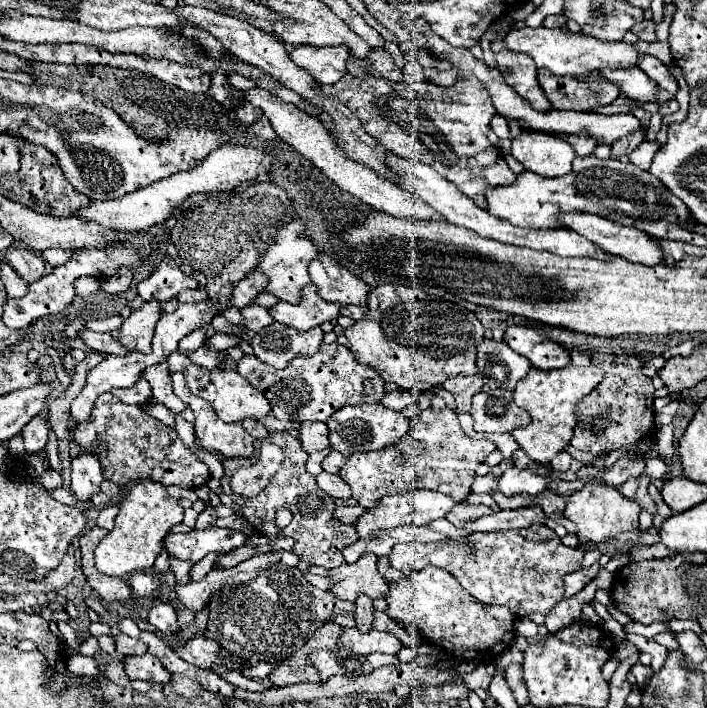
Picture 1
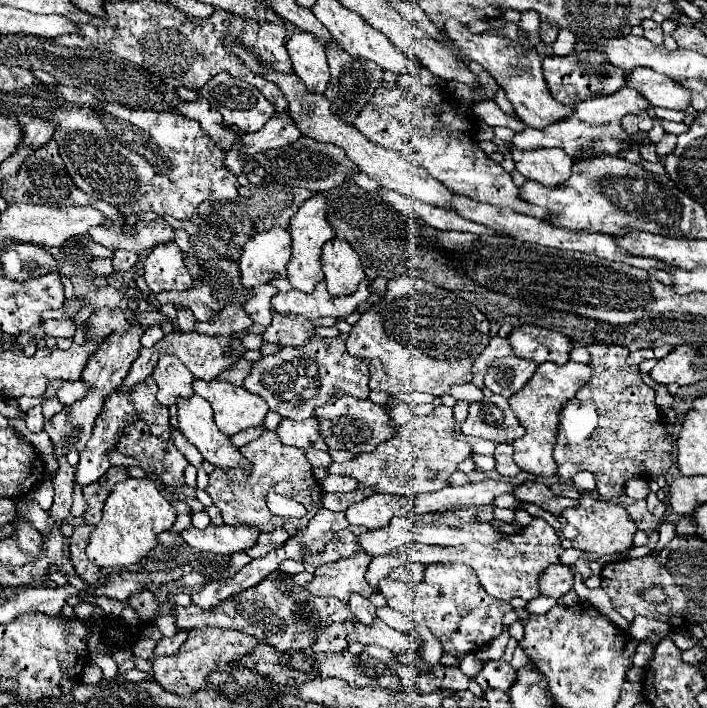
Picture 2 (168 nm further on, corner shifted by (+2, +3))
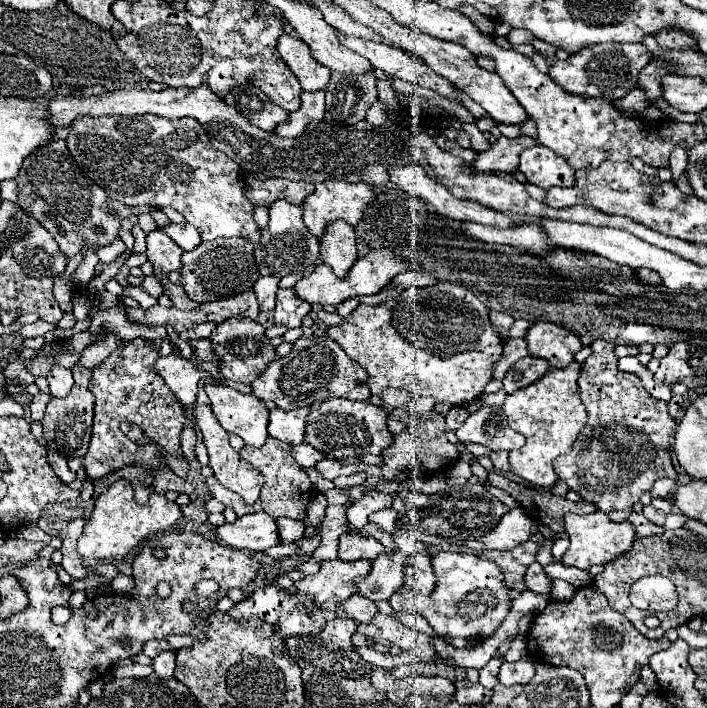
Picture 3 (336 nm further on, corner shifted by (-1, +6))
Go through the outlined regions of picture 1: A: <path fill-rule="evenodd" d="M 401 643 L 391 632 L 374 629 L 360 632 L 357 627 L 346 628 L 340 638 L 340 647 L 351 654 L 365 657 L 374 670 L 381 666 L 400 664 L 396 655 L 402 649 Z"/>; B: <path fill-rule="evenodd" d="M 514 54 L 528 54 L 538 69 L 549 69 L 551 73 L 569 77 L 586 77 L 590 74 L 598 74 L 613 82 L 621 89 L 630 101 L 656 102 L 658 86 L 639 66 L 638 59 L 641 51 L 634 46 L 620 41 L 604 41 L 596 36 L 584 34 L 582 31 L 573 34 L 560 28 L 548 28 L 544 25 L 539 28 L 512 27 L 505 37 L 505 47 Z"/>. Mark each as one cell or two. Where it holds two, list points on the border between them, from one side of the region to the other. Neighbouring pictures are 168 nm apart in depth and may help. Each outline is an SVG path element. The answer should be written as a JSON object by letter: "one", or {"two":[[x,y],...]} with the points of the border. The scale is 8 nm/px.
{"A":{"two":[[395,655],[393,653],[373,651],[366,657]]},"B":{"two":[[636,66],[628,68],[603,68],[596,73]]}}

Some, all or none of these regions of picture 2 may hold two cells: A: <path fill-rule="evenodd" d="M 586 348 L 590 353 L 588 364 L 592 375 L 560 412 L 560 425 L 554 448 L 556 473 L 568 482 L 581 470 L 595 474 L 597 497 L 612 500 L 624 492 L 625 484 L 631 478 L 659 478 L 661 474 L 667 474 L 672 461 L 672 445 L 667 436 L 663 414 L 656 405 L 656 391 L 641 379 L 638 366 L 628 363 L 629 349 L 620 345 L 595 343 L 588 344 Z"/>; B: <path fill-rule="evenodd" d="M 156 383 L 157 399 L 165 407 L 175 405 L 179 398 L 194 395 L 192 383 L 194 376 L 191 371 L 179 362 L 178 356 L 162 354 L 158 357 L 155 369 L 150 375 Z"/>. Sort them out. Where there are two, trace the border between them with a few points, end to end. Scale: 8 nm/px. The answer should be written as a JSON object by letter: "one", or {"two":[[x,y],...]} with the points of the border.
{"A":"one","B":"one"}

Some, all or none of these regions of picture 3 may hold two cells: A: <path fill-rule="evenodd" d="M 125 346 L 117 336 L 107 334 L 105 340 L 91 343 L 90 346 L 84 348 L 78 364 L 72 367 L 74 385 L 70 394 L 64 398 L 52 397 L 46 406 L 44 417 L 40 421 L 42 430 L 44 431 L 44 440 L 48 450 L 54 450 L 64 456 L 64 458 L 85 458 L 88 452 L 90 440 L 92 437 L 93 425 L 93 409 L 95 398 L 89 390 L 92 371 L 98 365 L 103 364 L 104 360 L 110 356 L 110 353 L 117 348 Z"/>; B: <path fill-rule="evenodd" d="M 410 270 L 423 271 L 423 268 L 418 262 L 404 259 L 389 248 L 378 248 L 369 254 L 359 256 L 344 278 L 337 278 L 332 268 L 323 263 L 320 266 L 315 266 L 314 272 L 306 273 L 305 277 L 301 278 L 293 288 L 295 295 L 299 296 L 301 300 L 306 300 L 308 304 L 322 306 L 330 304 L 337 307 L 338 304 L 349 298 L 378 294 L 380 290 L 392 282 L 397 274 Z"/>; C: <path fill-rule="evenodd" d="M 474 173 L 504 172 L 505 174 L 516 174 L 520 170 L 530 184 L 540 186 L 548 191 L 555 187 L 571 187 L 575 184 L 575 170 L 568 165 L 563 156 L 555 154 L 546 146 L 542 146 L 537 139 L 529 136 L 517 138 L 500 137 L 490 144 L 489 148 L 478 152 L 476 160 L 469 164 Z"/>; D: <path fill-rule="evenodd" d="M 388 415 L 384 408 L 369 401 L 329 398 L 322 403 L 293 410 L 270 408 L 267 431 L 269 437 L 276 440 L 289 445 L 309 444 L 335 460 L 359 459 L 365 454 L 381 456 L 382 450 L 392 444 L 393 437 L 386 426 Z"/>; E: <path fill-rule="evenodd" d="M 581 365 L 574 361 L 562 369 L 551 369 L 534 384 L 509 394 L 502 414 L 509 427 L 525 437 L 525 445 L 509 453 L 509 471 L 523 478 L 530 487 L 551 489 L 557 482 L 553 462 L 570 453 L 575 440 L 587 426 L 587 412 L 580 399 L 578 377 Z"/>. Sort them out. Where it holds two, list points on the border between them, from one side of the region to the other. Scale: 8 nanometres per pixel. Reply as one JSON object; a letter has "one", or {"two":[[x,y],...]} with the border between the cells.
{"A":"one","B":"one","C":{"two":[[538,143],[528,147],[519,154],[519,169]]},"D":{"two":[[309,407],[303,435],[305,442]]},"E":"one"}

